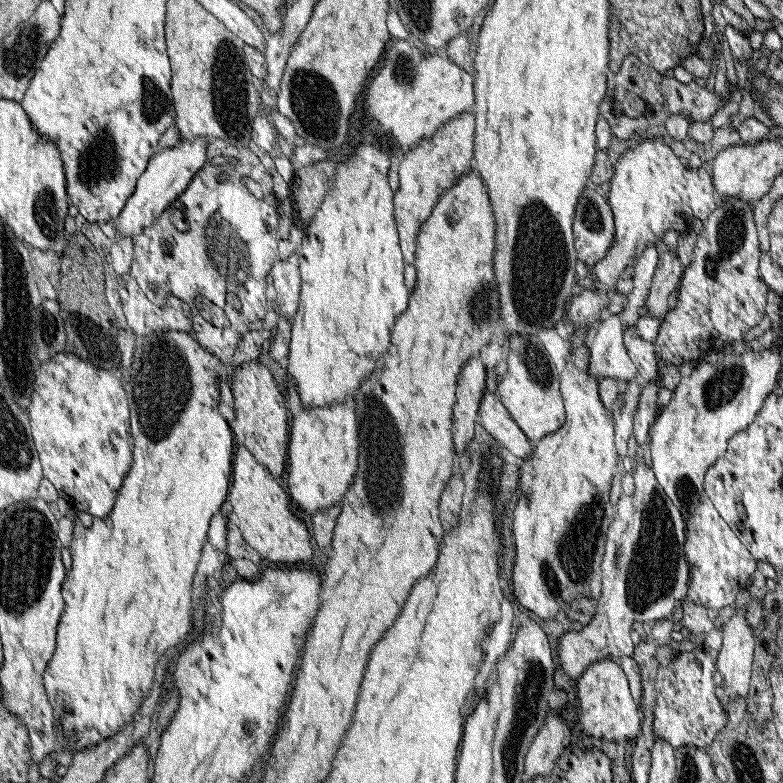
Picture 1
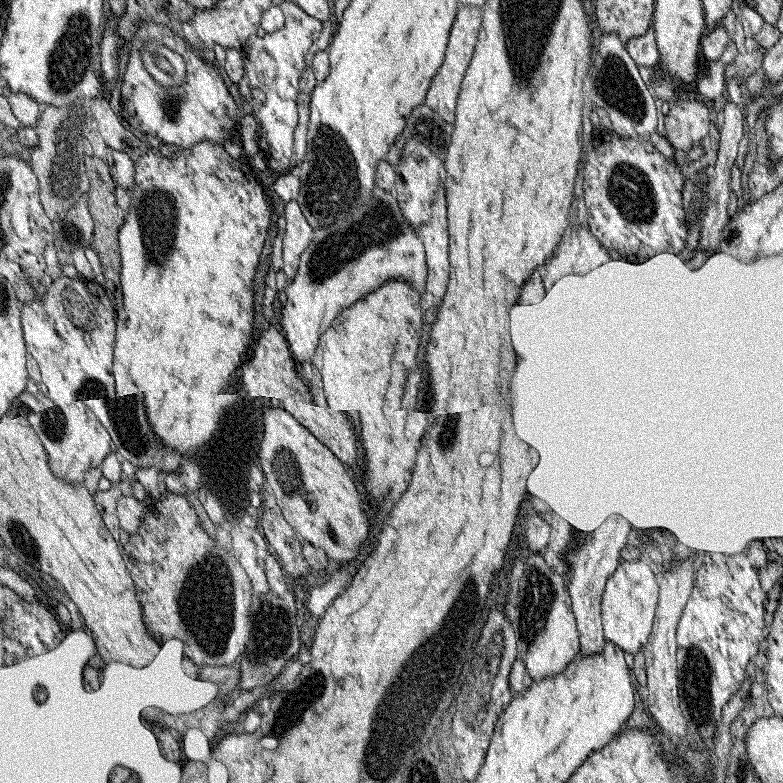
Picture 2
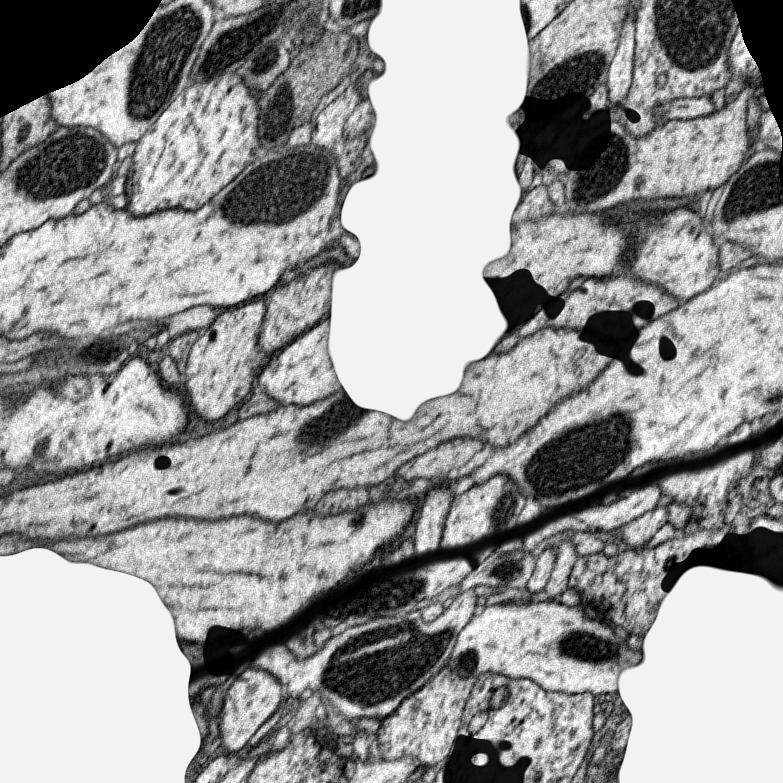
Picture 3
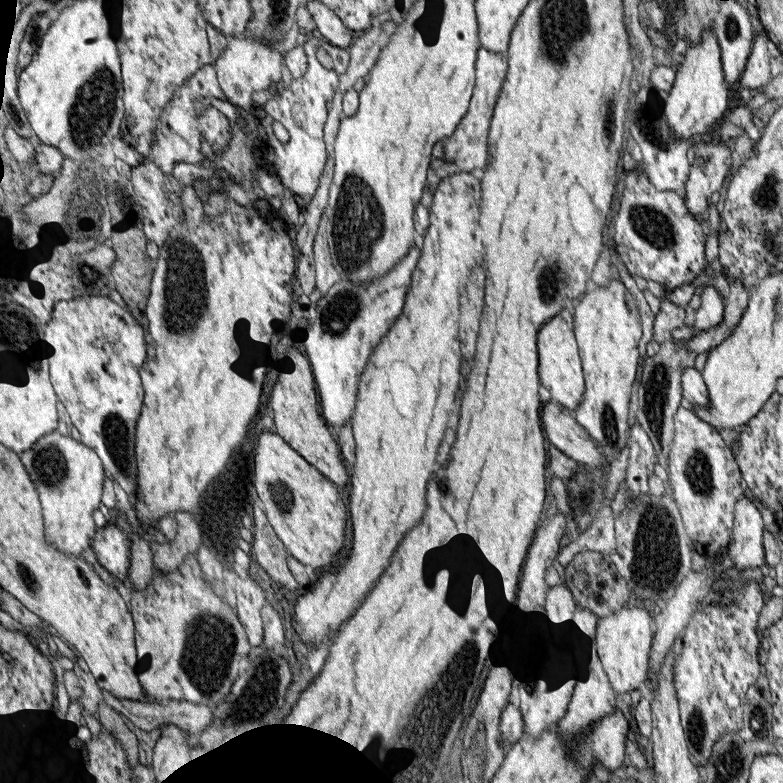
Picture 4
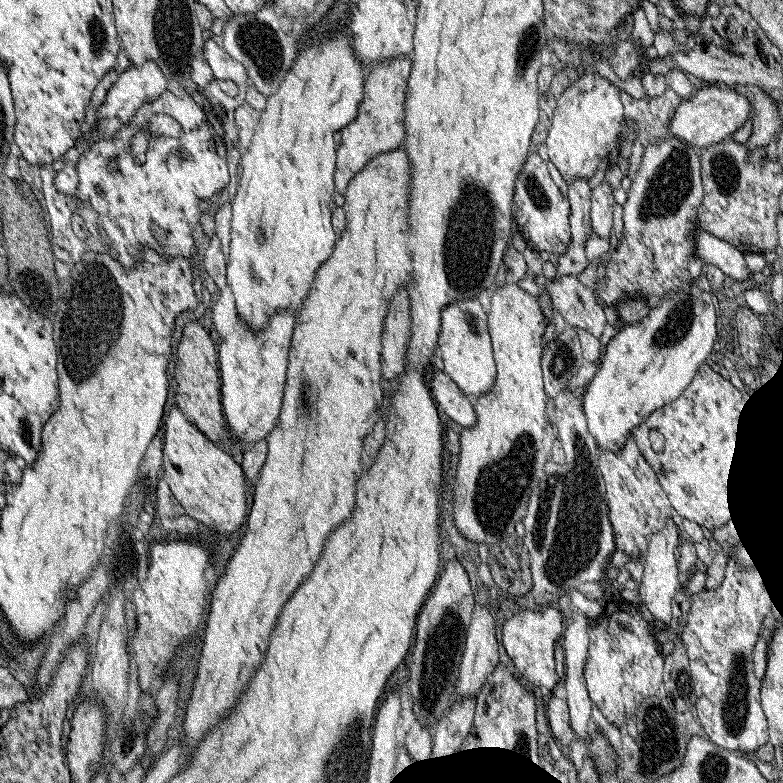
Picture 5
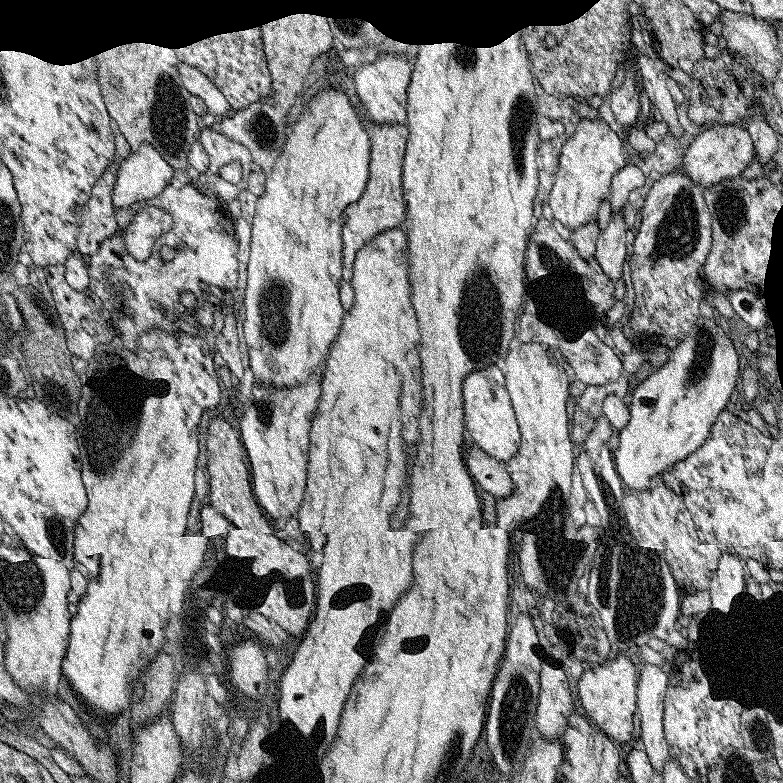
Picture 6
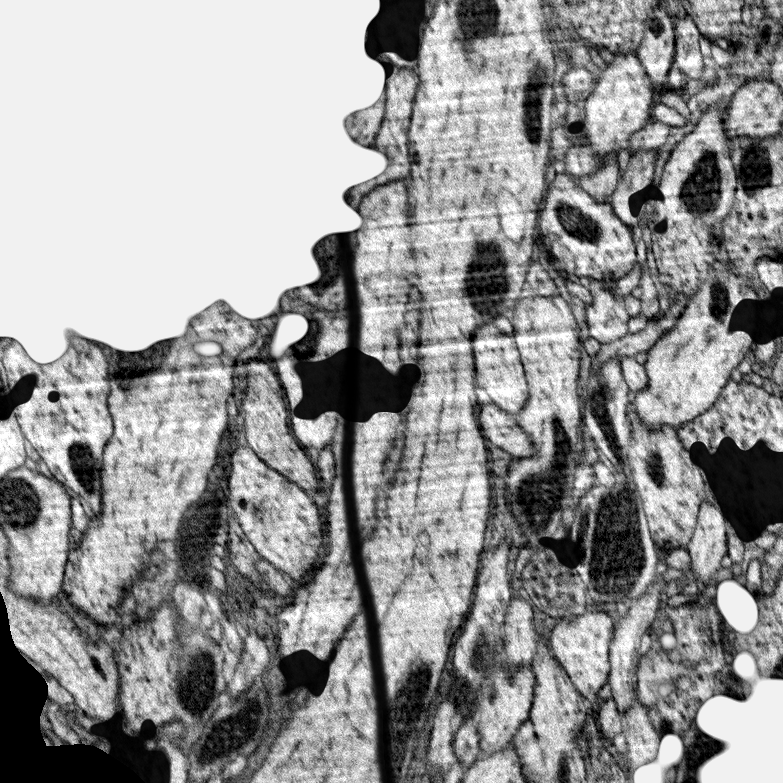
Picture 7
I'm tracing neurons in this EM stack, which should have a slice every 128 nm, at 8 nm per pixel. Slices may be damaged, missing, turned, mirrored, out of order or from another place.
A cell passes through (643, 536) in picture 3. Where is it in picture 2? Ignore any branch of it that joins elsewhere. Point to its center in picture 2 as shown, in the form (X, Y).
(687, 123)

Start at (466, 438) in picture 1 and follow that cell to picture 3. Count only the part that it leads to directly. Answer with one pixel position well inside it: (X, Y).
(449, 455)

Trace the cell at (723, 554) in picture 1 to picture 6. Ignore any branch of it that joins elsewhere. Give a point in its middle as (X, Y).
(665, 538)

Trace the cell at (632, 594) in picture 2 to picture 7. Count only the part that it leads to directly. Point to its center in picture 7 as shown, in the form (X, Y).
(581, 645)

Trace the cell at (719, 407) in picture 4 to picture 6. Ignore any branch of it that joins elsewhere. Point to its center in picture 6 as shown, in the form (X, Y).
(672, 415)

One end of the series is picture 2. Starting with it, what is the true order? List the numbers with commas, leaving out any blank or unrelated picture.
2, 4, 7, 6, 5, 3, 1

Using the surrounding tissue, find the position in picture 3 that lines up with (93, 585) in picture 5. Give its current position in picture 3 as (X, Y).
(69, 329)

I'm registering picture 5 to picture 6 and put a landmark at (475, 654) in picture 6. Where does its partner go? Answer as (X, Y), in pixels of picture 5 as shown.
(399, 577)

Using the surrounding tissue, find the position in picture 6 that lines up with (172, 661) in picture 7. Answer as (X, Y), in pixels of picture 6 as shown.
(173, 724)

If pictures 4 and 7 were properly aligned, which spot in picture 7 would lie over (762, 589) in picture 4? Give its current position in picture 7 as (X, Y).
(720, 572)

